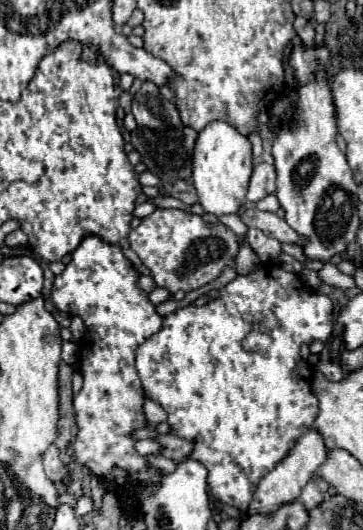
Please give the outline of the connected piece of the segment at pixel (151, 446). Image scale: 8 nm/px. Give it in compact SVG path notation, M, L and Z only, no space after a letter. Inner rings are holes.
M137 440L135 442L135 450L139 454L159 454L159 444L155 440Z

